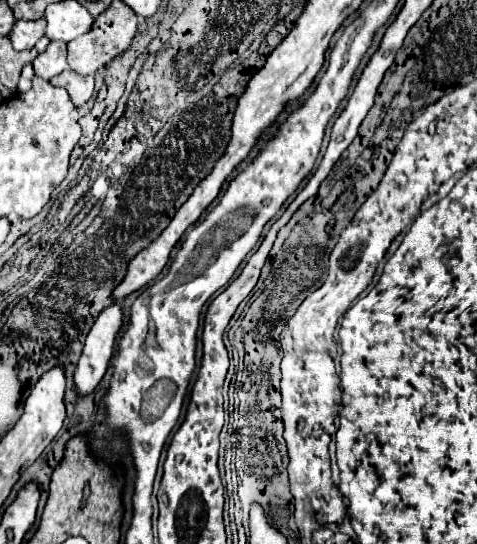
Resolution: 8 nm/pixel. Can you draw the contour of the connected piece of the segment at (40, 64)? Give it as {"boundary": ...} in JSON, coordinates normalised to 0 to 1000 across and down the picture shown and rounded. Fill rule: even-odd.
{"boundary":[[[107,77],[90,99],[69,110],[73,136],[90,147],[107,147],[124,132],[140,125],[140,81],[136,77]]]}

